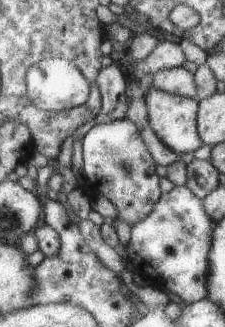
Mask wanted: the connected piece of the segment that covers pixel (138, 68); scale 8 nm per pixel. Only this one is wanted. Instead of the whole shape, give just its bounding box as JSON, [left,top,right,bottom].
[131,41,185,77]

